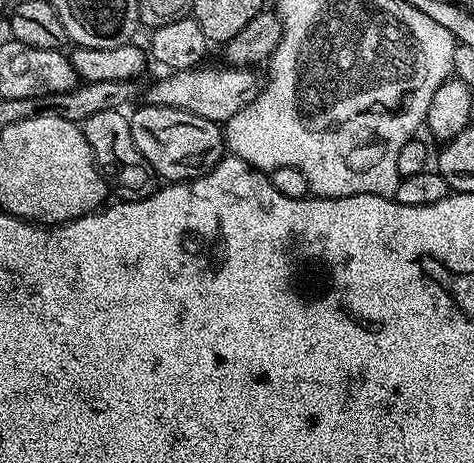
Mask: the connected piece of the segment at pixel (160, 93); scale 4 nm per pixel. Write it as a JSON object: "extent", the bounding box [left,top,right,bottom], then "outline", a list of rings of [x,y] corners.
{"extent":[144,67,259,123],"outline":[[[198,67],[196,69],[174,69],[166,72],[166,77],[161,77],[145,93],[144,100],[150,105],[166,105],[176,109],[186,109],[200,117],[206,117],[208,121],[224,123],[229,117],[238,113],[248,101],[252,101],[259,92],[259,80],[252,68],[238,69],[236,67],[220,67],[221,69],[205,69]]]}

